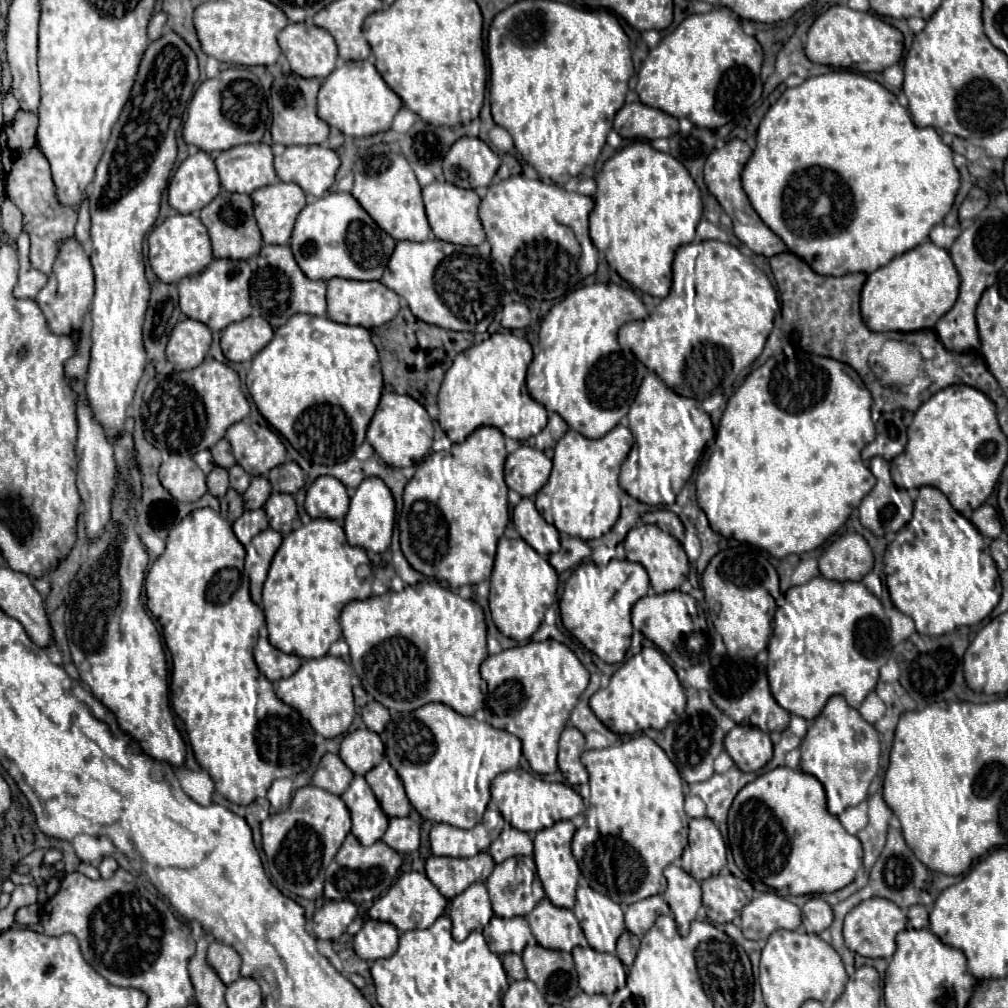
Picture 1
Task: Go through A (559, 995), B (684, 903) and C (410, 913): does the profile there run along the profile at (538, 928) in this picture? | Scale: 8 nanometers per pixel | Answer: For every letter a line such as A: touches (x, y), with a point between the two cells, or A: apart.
A: touches (551, 948)
B: apart
C: apart

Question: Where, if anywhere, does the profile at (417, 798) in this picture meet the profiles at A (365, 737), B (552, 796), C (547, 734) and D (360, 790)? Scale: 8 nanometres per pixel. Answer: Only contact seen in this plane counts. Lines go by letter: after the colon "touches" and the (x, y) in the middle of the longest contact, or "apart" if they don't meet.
A: touches (383, 744)
B: touches (497, 775)
C: touches (508, 731)
D: apart

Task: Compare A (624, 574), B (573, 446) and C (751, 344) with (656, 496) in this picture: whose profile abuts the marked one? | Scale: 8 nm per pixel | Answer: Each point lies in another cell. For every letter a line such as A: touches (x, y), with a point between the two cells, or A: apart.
A: apart
B: touches (626, 457)
C: touches (674, 390)

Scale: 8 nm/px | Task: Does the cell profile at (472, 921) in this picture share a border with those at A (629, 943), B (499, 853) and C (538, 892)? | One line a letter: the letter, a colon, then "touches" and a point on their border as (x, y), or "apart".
A: apart
B: apart
C: touches (489, 898)

